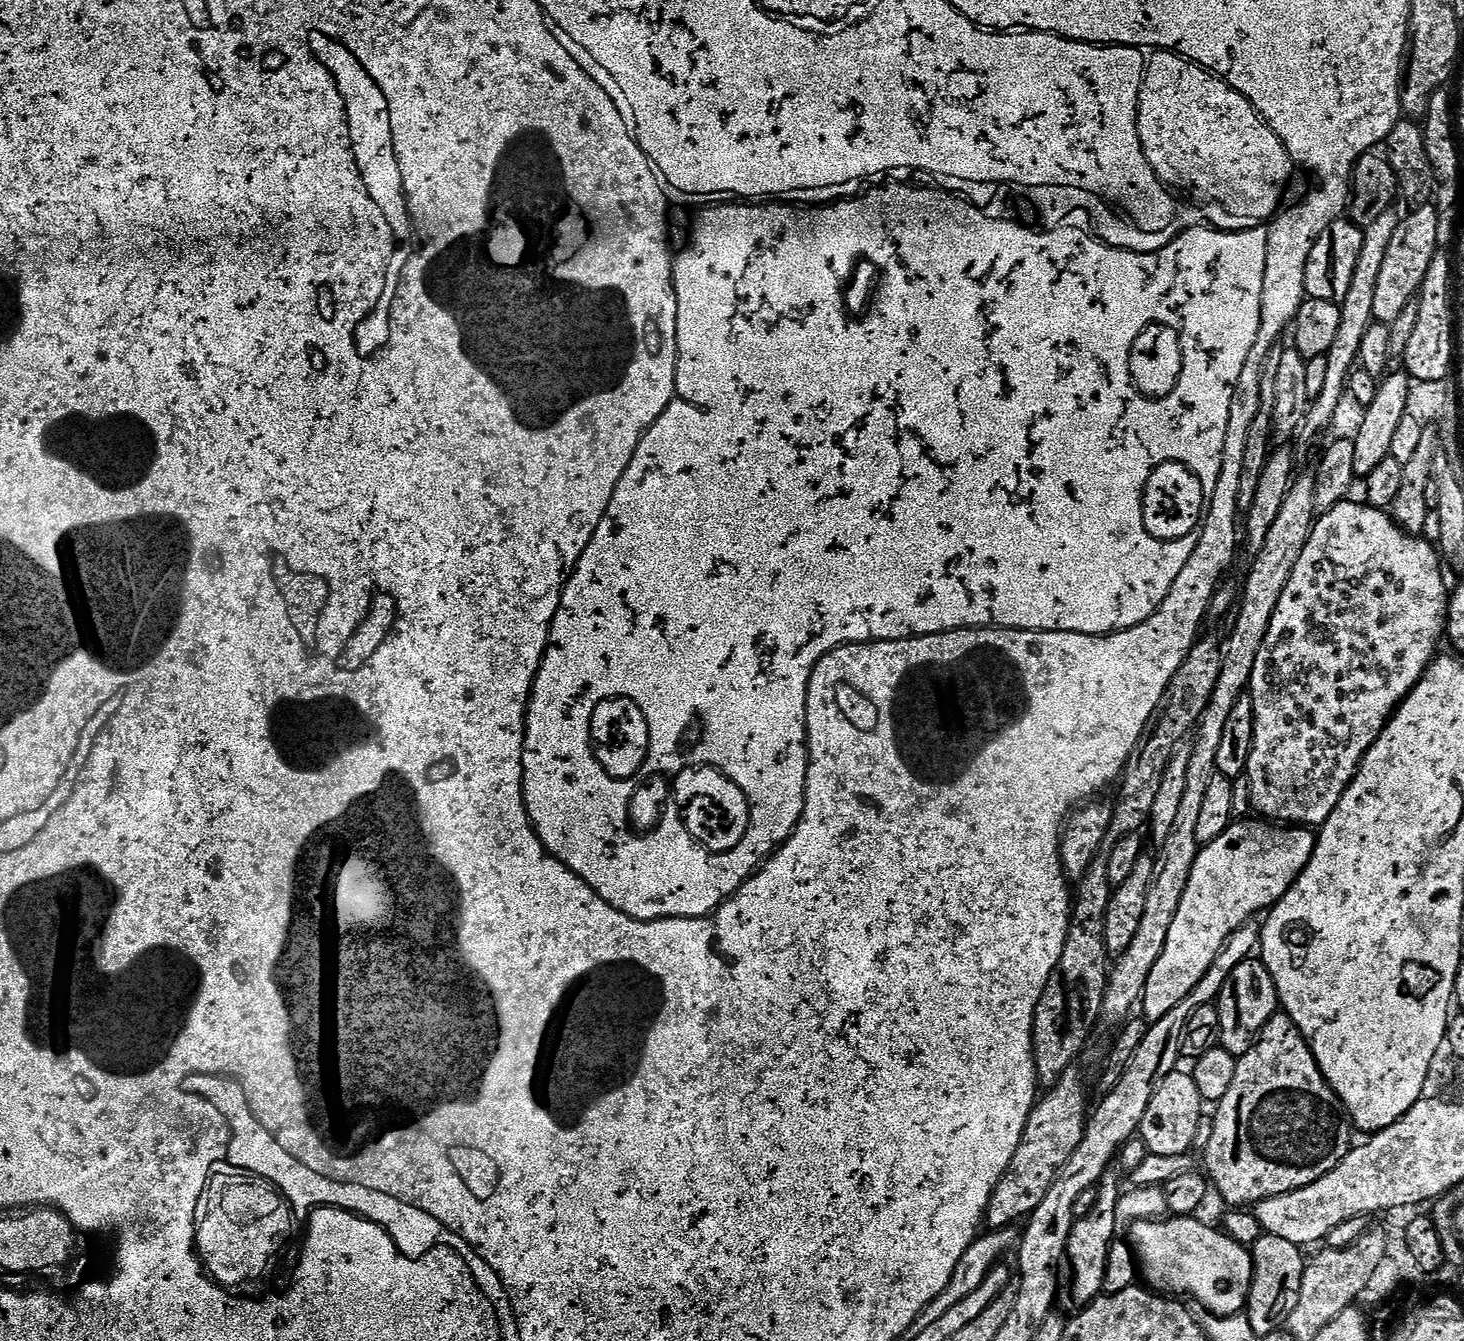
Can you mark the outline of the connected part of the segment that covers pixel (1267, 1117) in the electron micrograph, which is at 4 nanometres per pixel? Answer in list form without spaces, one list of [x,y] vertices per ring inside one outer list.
[[[1283,1014],[1272,1016],[1252,1049],[1237,1059],[1234,1082],[1230,1082],[1226,1098],[1222,1098],[1215,1108],[1213,1133],[1202,1153],[1208,1167],[1207,1179],[1215,1191],[1216,1188],[1220,1191],[1228,1206],[1255,1206],[1275,1196],[1302,1190],[1302,1186],[1310,1186],[1310,1182],[1318,1182],[1318,1178],[1330,1174],[1354,1144],[1354,1128],[1340,1107],[1340,1099],[1326,1082],[1298,1026]]]

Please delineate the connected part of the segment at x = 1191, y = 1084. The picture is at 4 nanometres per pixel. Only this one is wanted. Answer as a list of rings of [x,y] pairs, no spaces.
[[[1183,1070],[1174,1071],[1156,1083],[1154,1098],[1150,1098],[1150,1106],[1146,1106],[1146,1114],[1142,1114],[1138,1137],[1151,1154],[1183,1156],[1191,1153],[1202,1115],[1200,1107],[1202,1101],[1192,1075]]]

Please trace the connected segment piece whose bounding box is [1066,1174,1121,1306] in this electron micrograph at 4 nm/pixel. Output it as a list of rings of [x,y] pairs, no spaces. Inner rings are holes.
[[[1109,1174],[1100,1181],[1097,1201],[1085,1217],[1077,1219],[1070,1230],[1068,1251],[1066,1253],[1066,1272],[1072,1275],[1072,1281],[1067,1281],[1066,1292],[1076,1303],[1076,1306],[1089,1304],[1104,1292],[1104,1263],[1108,1260],[1108,1249],[1117,1239],[1116,1231],[1116,1203],[1120,1197],[1121,1189],[1116,1188],[1115,1175]]]

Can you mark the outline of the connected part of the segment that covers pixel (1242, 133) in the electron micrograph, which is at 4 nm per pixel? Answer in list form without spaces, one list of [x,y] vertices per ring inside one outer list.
[[[1158,46],[1156,49],[1146,47],[1144,54],[1146,54],[1146,64],[1144,64],[1144,92],[1142,92],[1142,96],[1140,96],[1140,118],[1142,118],[1142,122],[1140,122],[1140,134],[1136,134],[1138,138],[1133,138],[1130,142],[1138,142],[1138,146],[1134,149],[1134,154],[1139,157],[1140,160],[1148,160],[1148,162],[1150,162],[1150,166],[1144,167],[1150,168],[1150,174],[1154,174],[1154,178],[1150,182],[1158,182],[1158,180],[1160,180],[1160,184],[1162,184],[1162,195],[1159,196],[1159,199],[1163,201],[1165,205],[1174,204],[1174,214],[1176,214],[1176,218],[1178,218],[1178,228],[1180,228],[1180,206],[1182,206],[1182,208],[1188,208],[1190,212],[1194,212],[1194,226],[1192,226],[1192,228],[1195,233],[1243,234],[1253,232],[1253,230],[1258,230],[1259,228],[1268,228],[1270,222],[1276,219],[1278,213],[1281,211],[1282,205],[1285,203],[1285,201],[1283,202],[1284,191],[1287,190],[1288,183],[1292,180],[1292,171],[1294,171],[1292,156],[1285,150],[1284,143],[1274,134],[1274,130],[1263,120],[1260,113],[1256,111],[1256,107],[1253,106],[1241,92],[1231,88],[1222,77],[1218,74],[1214,74],[1214,70],[1208,69],[1200,60],[1184,56],[1179,49],[1163,49],[1162,46]]]

